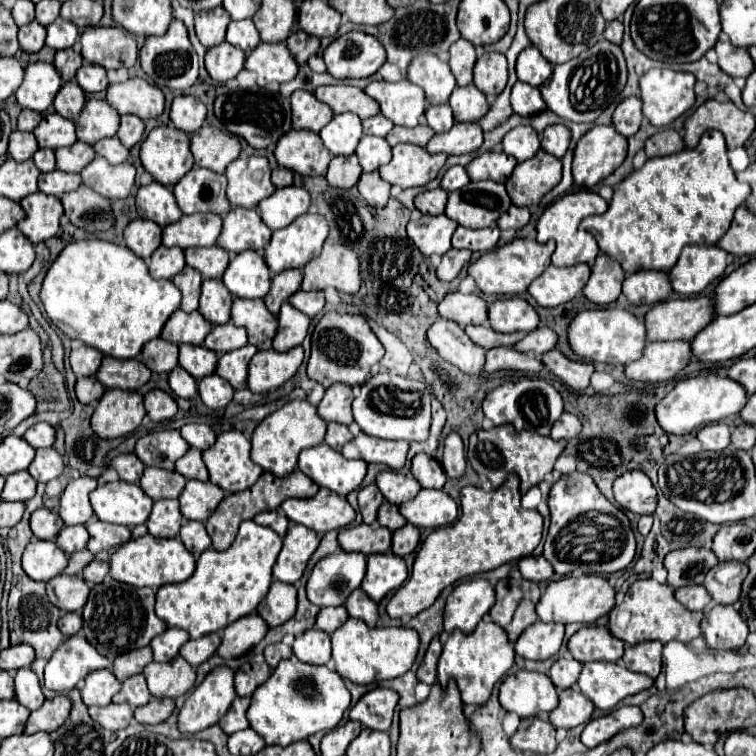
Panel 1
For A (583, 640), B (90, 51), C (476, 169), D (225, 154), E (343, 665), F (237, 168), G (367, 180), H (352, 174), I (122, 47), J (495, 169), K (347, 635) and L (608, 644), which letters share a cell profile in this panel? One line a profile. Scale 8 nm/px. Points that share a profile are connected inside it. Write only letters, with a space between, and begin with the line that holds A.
A L
B I
C J
D
E K
F
G
H

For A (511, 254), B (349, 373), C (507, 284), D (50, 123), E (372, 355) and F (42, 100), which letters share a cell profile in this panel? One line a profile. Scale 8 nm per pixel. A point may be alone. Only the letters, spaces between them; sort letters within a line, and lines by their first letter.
A C
B E
D
F

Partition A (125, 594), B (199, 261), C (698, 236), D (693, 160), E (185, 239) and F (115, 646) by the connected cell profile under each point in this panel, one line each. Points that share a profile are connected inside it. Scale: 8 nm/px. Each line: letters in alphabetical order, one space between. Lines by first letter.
A F
B
C D
E

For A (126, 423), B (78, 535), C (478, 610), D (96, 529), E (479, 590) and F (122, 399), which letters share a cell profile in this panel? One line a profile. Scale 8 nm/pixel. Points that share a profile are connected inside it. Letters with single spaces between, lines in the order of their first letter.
A F
B
C E
D

